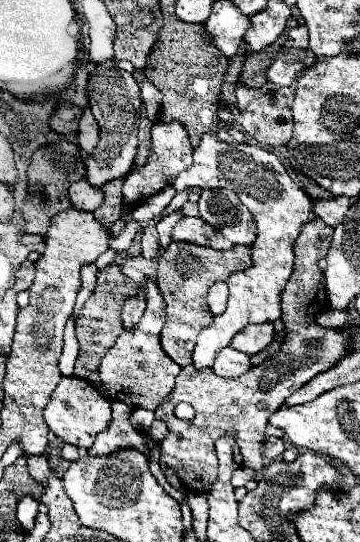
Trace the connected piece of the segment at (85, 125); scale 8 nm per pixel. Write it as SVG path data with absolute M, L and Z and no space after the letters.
M85 107L83 109L83 117L79 121L79 147L87 153L91 153L95 147L97 147L97 141L99 141L99 125L91 113L91 107Z

